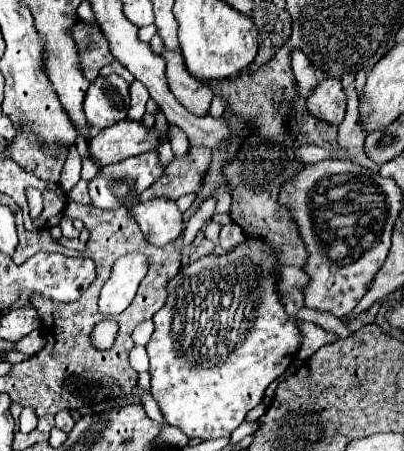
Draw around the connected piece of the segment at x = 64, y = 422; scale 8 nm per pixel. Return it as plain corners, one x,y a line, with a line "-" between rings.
60,411
56,413
56,427
70,433
70,429
74,427
74,419
70,417
70,411

